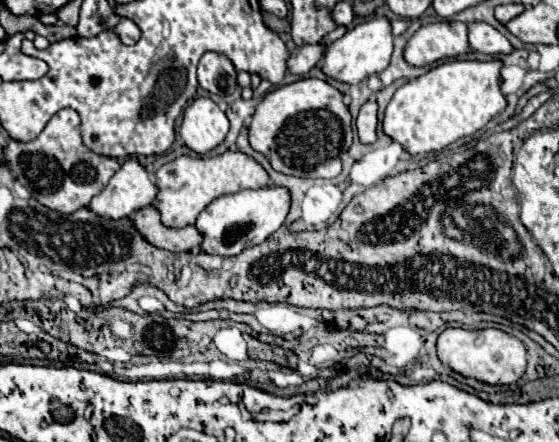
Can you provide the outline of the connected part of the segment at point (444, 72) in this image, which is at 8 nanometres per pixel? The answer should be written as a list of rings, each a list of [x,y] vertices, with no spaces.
[[[451,60],[443,62],[419,78],[403,84],[387,104],[383,116],[383,132],[397,144],[401,144],[411,156],[439,152],[447,144],[475,134],[495,114],[507,106],[501,94],[501,62],[475,62],[475,60]]]

